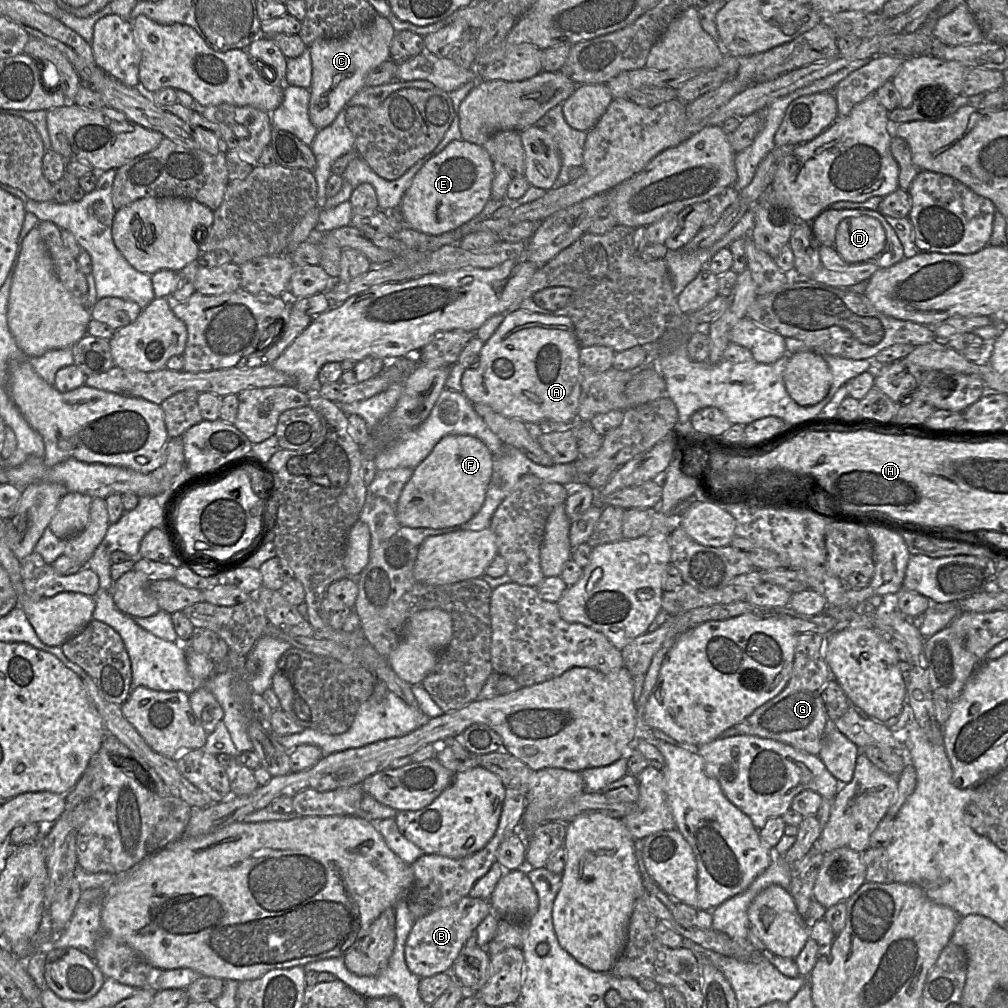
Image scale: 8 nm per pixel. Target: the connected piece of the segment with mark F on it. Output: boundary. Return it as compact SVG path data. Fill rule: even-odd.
M471 435L444 436L431 453L414 469L398 500L396 515L401 526L441 529L469 521L482 507L493 471L493 454Z

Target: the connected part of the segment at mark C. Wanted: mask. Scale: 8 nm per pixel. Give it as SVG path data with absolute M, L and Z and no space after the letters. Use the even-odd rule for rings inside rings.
M377 15L361 29L341 38L318 39L309 46L312 64L309 118L318 128L330 125L346 103L366 86L367 74L389 59L390 46L396 31L389 20Z

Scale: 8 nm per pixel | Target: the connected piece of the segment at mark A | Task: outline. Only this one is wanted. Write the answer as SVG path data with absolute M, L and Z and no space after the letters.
M522 308L505 313L503 321L481 349L477 368L466 368L461 383L472 403L490 406L497 413L526 424L548 423L542 429L567 431L578 421L582 378L579 372L580 345L573 322L567 316L540 314Z

